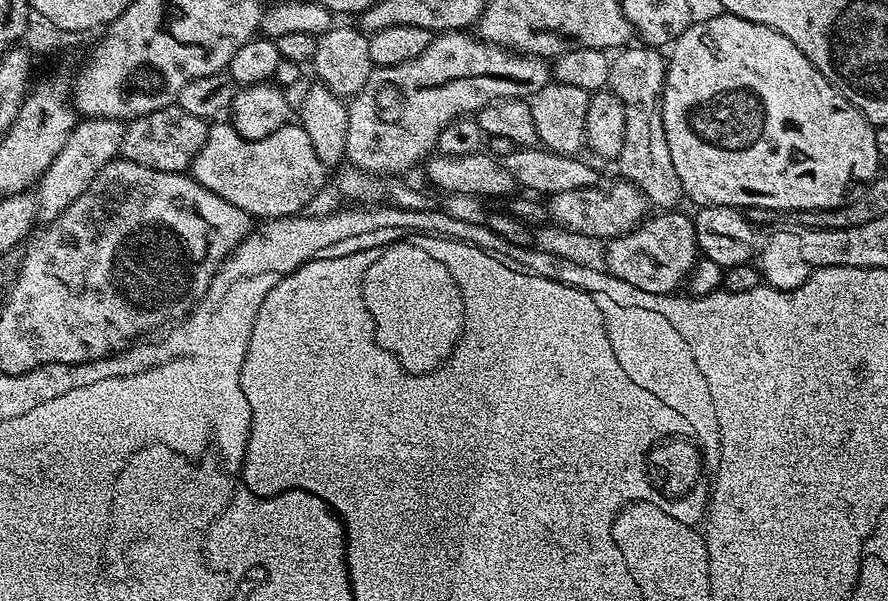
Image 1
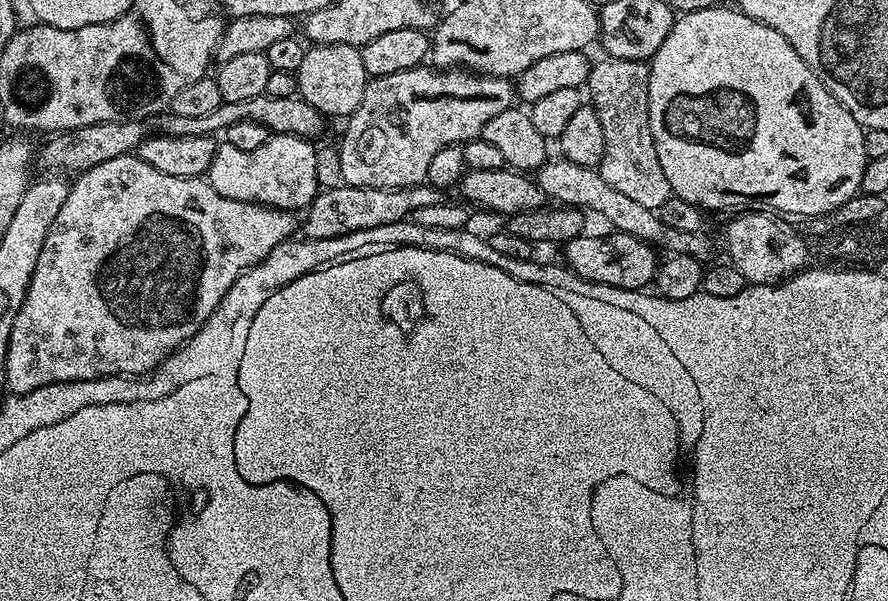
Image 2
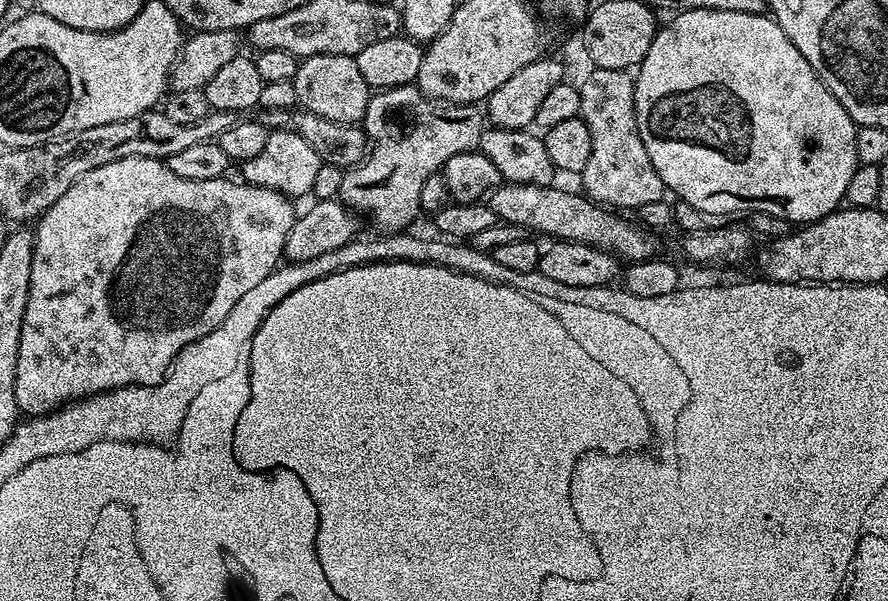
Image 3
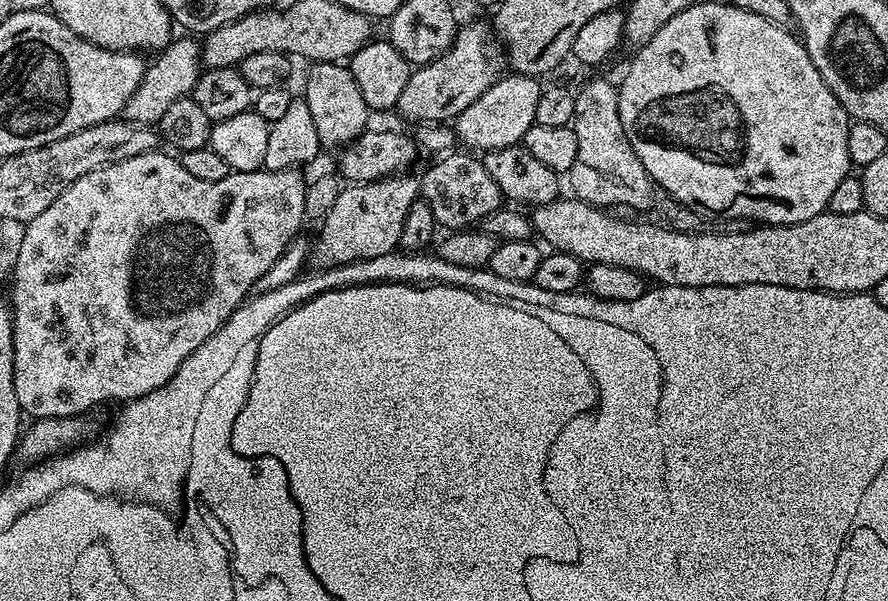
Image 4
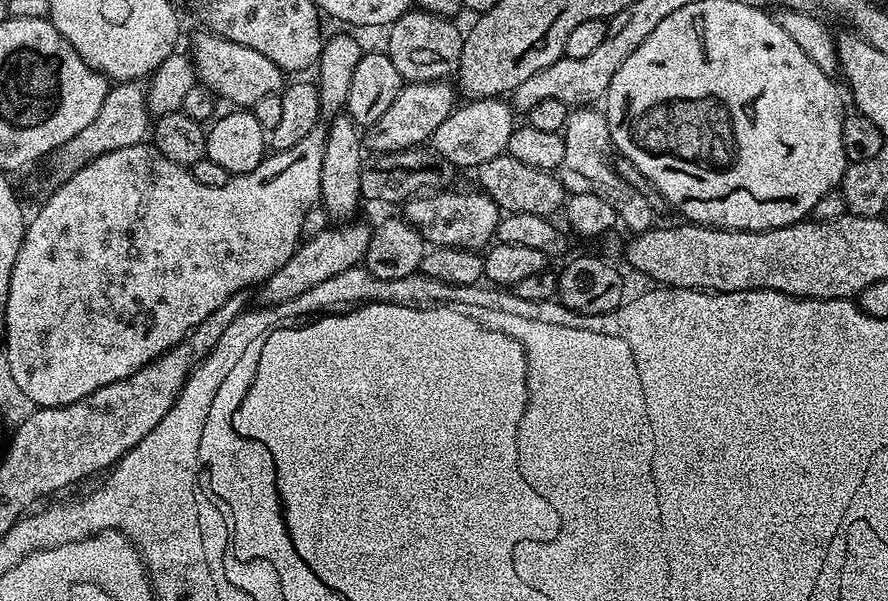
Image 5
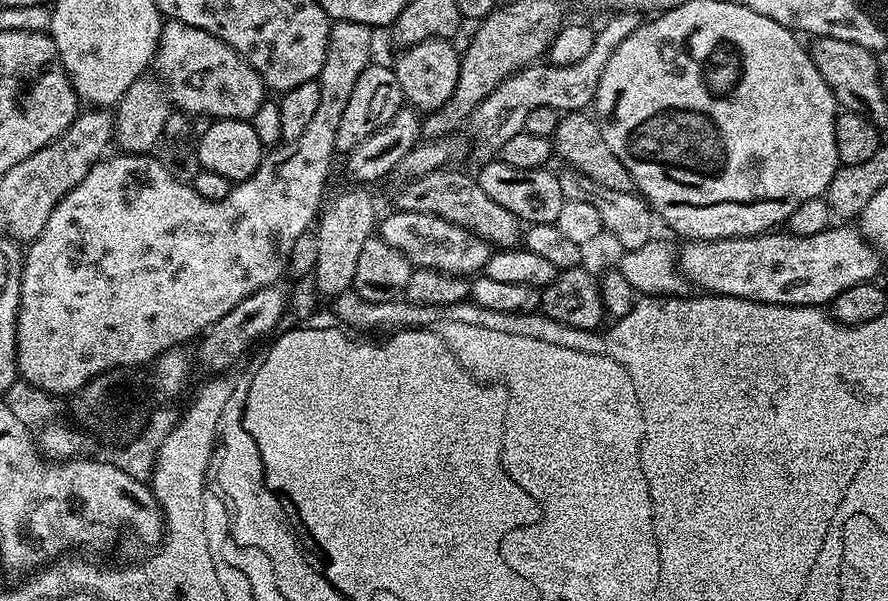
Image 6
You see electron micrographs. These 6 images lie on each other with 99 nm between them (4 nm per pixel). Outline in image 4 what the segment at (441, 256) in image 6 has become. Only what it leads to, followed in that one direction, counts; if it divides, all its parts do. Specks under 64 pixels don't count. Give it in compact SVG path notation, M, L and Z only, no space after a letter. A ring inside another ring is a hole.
M459 151L441 155L444 157L437 164L430 165L424 176L419 177L420 196L428 201L437 225L441 229L446 228L444 230L471 229L502 207L498 185L494 183L494 178L490 178L490 174L486 174L483 159L467 151Z

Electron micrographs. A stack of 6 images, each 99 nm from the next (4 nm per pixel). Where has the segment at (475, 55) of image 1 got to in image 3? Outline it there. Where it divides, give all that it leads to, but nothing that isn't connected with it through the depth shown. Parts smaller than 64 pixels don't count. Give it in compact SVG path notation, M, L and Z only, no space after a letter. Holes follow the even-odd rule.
M403 84L397 88L382 88L373 91L368 97L366 114L362 127L372 145L370 154L354 168L344 172L340 187L339 201L353 213L369 216L384 234L400 234L421 215L418 197L422 194L422 185L426 178L437 175L454 154L479 149L482 131L482 112L479 107L466 104L446 104L443 100L431 100L424 96L419 88Z

